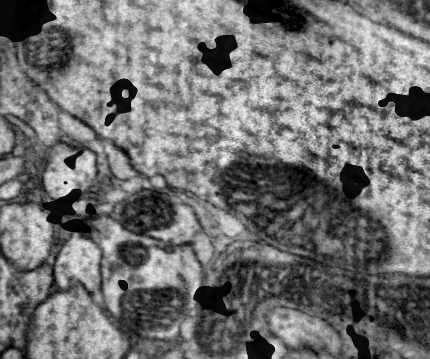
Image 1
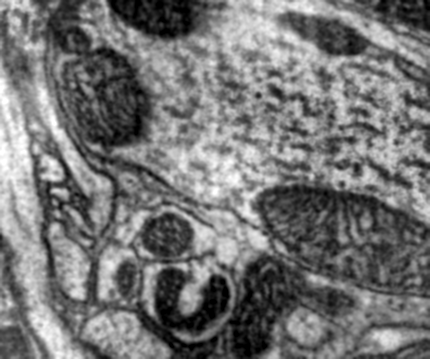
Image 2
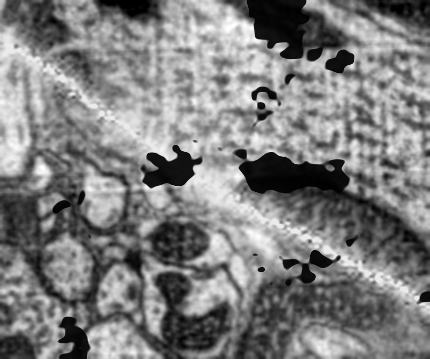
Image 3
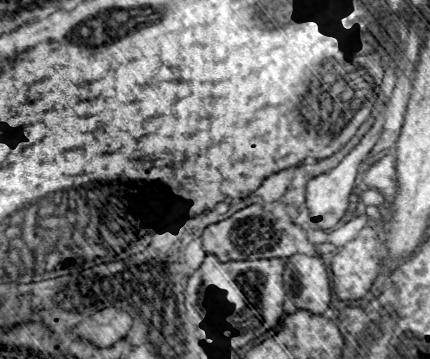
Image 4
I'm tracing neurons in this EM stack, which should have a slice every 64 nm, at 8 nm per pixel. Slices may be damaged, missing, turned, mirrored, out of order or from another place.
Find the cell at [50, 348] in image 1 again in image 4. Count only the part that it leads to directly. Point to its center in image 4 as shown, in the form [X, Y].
[305, 343]

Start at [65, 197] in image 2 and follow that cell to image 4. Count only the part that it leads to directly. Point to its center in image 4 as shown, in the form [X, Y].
[370, 197]

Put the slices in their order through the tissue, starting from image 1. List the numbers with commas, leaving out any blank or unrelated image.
1, 3, 4, 2

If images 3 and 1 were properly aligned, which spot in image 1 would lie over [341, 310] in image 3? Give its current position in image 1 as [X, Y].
[301, 290]

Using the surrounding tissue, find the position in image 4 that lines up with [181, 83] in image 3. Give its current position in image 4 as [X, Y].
[238, 87]

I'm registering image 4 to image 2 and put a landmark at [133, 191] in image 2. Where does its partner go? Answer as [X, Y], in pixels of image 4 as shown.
[291, 192]

